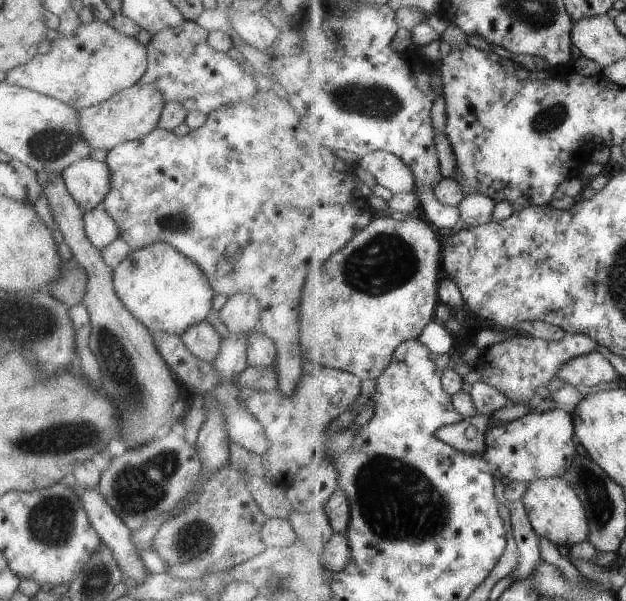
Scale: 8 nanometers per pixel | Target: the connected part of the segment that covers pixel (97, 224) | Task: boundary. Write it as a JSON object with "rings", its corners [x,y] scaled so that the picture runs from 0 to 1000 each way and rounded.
{"rings":[[[163,341],[134,351],[133,368],[141,399],[157,416],[169,413],[181,399],[192,394],[188,374]]]}

